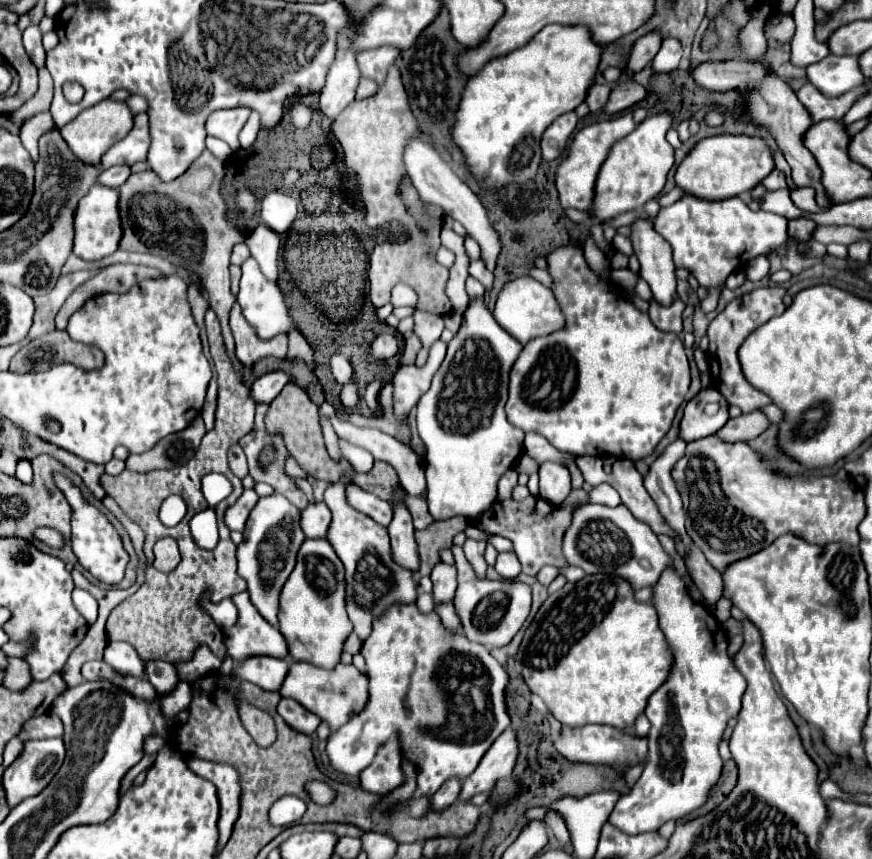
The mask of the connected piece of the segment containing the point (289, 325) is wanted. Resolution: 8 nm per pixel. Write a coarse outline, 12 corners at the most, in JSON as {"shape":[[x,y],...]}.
{"shape":[[253,257],[243,263],[237,303],[263,339],[295,325],[277,283]]}

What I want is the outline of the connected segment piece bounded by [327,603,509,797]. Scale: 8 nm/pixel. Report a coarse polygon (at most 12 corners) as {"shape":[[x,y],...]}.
{"shape":[[413,603],[375,619],[369,703],[327,741],[359,775],[399,731],[421,797],[509,725],[505,669]]}

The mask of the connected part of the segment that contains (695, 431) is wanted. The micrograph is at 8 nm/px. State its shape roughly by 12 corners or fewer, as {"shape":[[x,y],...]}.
{"shape":[[715,387],[687,403],[679,425],[685,443],[717,433],[727,403]]}

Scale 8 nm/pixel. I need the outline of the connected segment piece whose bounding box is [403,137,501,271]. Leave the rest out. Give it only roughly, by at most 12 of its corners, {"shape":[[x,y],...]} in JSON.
{"shape":[[425,139],[403,161],[423,201],[481,245],[493,271],[501,245],[477,195]]}

